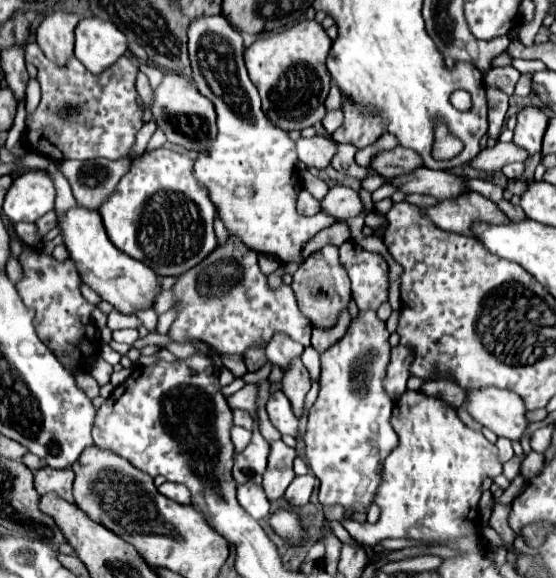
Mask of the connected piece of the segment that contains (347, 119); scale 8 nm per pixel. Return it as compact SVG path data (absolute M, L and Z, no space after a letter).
M350 97L342 99L340 109L344 113L344 123L332 133L332 139L336 143L352 143L362 149L374 143L386 131L382 129L382 121L378 121L378 117L370 117L370 113L358 113Z

